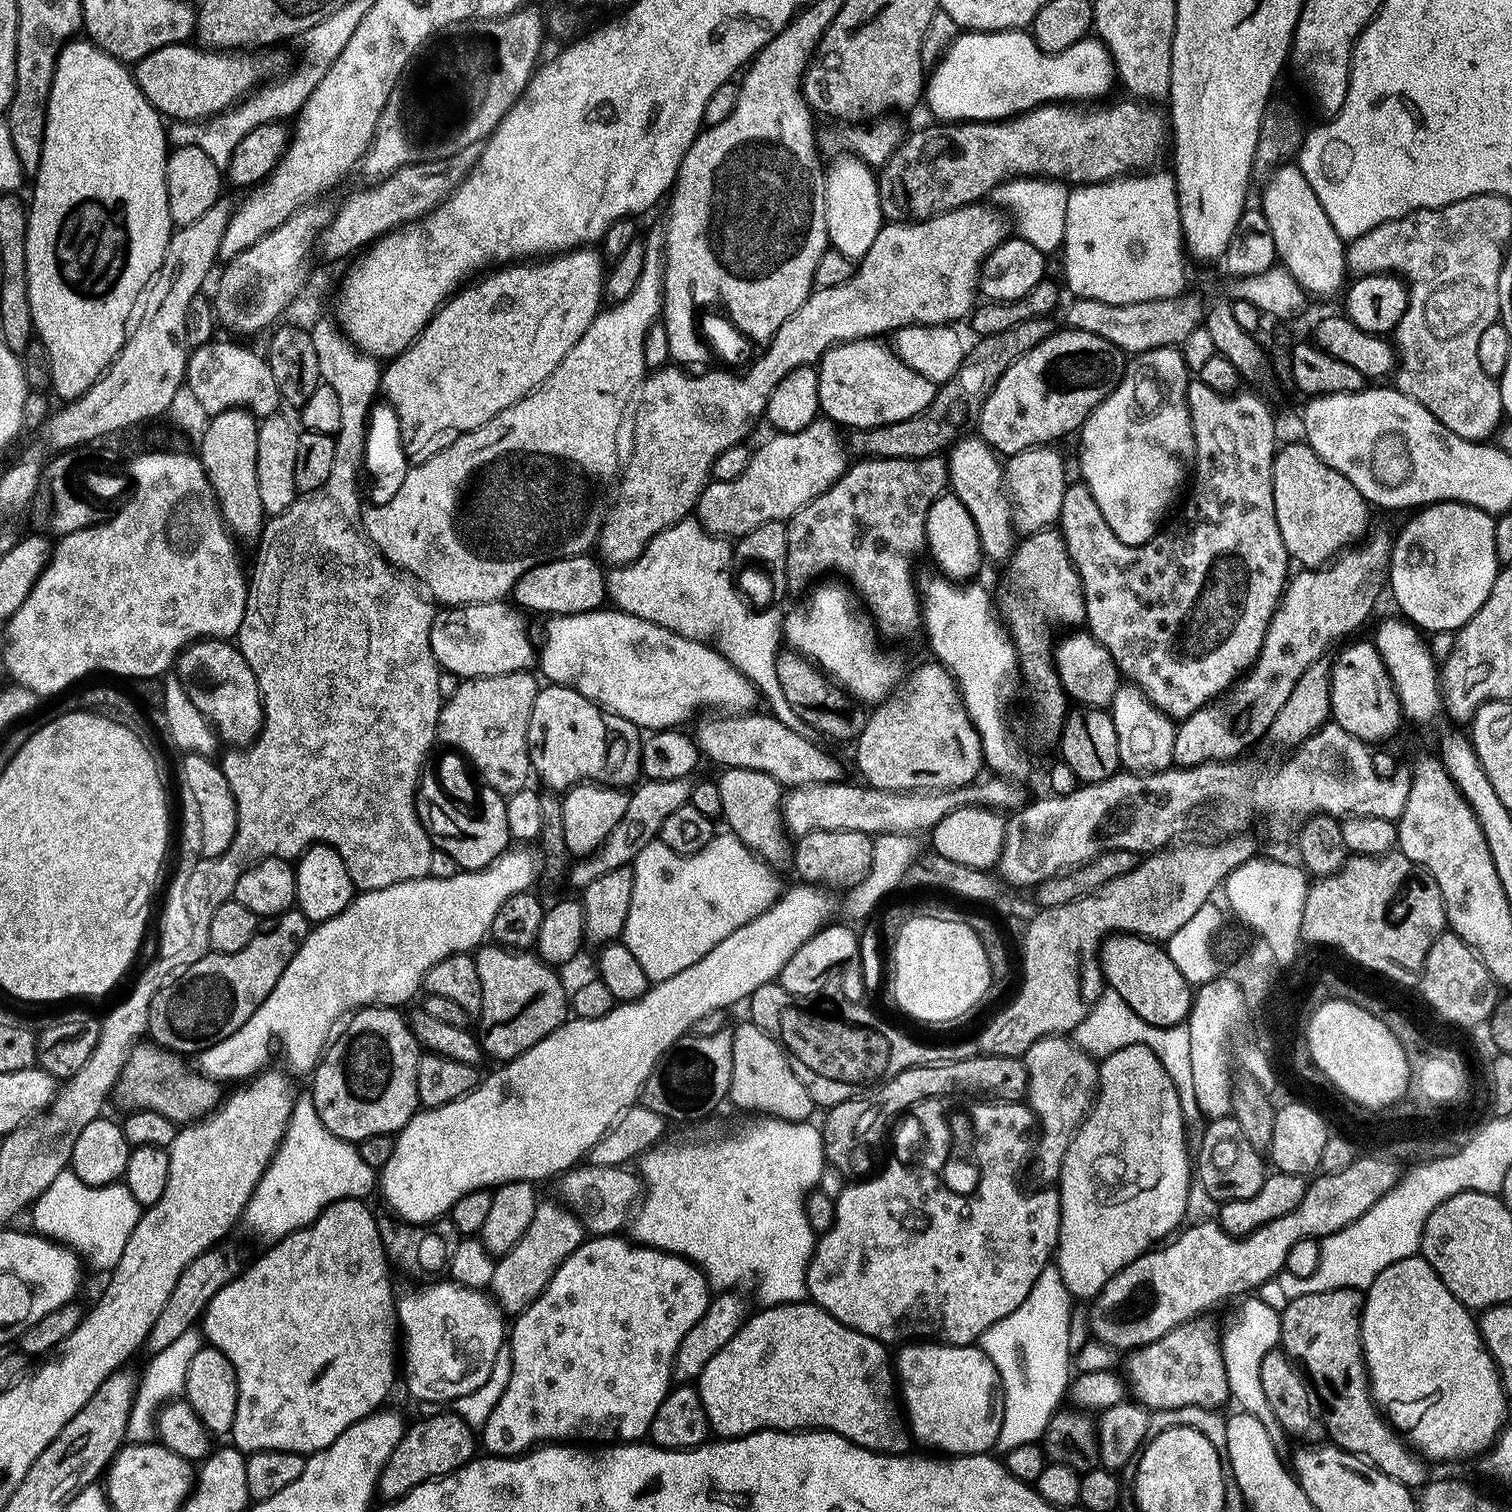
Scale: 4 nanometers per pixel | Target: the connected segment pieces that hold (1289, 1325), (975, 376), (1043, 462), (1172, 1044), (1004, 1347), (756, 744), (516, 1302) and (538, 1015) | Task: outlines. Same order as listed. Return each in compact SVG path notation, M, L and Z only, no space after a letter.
M1335 1288L1291 1297L1287 1301L1288 1305L1283 1305L1280 1314L1279 1347L1287 1354L1289 1360L1302 1368L1304 1364L1303 1371L1322 1405L1322 1419L1327 1439L1342 1450L1359 1456L1361 1460L1375 1464L1378 1470L1382 1470L1382 1474L1402 1482L1410 1489L1420 1490L1430 1479L1429 1465L1405 1443L1400 1433L1388 1423L1380 1409L1376 1407L1376 1401L1372 1399L1368 1370L1364 1366L1364 1352L1360 1348L1360 1314L1364 1310L1364 1298L1365 1293L1359 1288Z
M1039 316L1018 322L1018 326L1010 326L1008 330L1002 330L998 334L979 337L975 341L977 344L965 351L964 361L954 379L937 387L935 398L924 407L923 412L902 422L849 431L846 436L847 451L856 458L924 458L943 453L961 439L962 432L959 432L959 428L964 428L967 424L975 425L979 421L986 398L994 390L998 378L1006 374L1008 367L1022 358L1022 354L1034 350L1038 342L1052 335L1052 322L1047 316Z
M1040 444L1036 448L1027 448L1016 452L1003 461L1004 490L1008 494L1008 503L1012 506L1012 526L1017 533L1027 534L1043 528L1053 527L1060 519L1062 498L1070 483L1070 477L1064 473L1064 460L1055 452L1055 447Z
M1104 990L1104 993L1096 1000L1096 1005L1089 1007L1084 1013L1082 1022L1076 1027L1074 1043L1087 1052L1093 1058L1103 1058L1114 1054L1120 1048L1131 1044L1145 1044L1162 1062L1166 1074L1170 1074L1170 1082L1174 1082L1174 1090L1178 1090L1178 1102L1182 1106L1184 1115L1184 1127L1189 1133L1196 1134L1205 1127L1206 1117L1200 1112L1195 1101L1193 1087L1193 1073L1190 1063L1190 1041L1189 1031L1185 1023L1175 1024L1169 1028L1159 1028L1134 1014L1122 998L1111 990Z
M1049 1266L1038 1274L1038 1282L1034 1282L1034 1290L1026 1294L1026 1302L1014 1310L1014 1314L1006 1314L990 1330L980 1335L978 1346L994 1362L1000 1375L1000 1386L1004 1394L1004 1417L1000 1433L996 1439L996 1448L1001 1453L1014 1450L1014 1446L1035 1444L1043 1437L1050 1418L1061 1407L1060 1398L1065 1397L1070 1384L1070 1348L1068 1352L1068 1331L1072 1328L1072 1304L1074 1297L1068 1293L1062 1282L1062 1274L1054 1266Z
M712 714L709 720L704 720L694 731L697 748L705 757L720 764L721 769L745 768L758 770L762 774L770 774L785 789L806 787L808 784L835 784L841 779L844 768L824 748L819 748L814 741L802 733L794 733L789 727L775 720L771 714Z
M541 1199L537 1203L534 1219L530 1222L530 1226L526 1226L526 1234L522 1234L522 1238L518 1238L518 1242L514 1242L514 1246L505 1256L499 1257L495 1261L490 1295L500 1305L501 1312L505 1314L524 1312L526 1306L530 1306L530 1302L534 1302L534 1298L538 1298L542 1294L542 1290L546 1290L546 1286L550 1282L550 1278L554 1278L558 1266L562 1266L562 1262L566 1262L566 1258L570 1258L570 1254L574 1254L574 1250L578 1250L578 1246L586 1239L586 1233L579 1218L563 1203L553 1200Z
M495 942L477 947L474 959L478 966L478 978L482 981L482 1006L478 1013L480 1028L478 1039L485 1057L493 1056L496 1062L507 1062L521 1056L530 1046L538 1046L554 1030L563 1026L570 1016L570 992L560 981L560 976L553 965L541 960L528 950L509 950Z

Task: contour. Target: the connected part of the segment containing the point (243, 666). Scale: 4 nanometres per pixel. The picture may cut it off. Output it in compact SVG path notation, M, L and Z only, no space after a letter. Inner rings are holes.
M205 638L189 644L179 656L174 665L175 675L179 676L184 687L190 694L190 702L198 706L198 710L208 719L209 724L216 730L217 737L224 740L232 748L247 748L256 740L260 727L264 725L264 703L258 690L258 678L254 678L254 670L246 662L235 643L228 640Z

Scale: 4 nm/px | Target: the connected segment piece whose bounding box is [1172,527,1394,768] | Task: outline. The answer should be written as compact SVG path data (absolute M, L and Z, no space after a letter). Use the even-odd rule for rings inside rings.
M1374 528L1359 542L1345 548L1331 562L1319 568L1300 570L1297 576L1295 573L1285 583L1280 603L1272 614L1255 662L1222 697L1217 697L1205 707L1200 707L1177 725L1172 754L1172 761L1177 767L1192 768L1194 765L1237 759L1238 754L1258 738L1263 739L1267 735L1268 728L1285 705L1286 698L1293 693L1294 686L1307 668L1315 660L1321 659L1323 650L1334 640L1367 622L1368 615L1380 596L1380 587L1385 587L1386 584L1394 539L1391 531L1388 533L1384 528Z

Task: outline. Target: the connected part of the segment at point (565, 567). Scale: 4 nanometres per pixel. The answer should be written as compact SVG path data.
M588 554L567 556L548 560L545 564L535 564L530 570L526 570L526 574L522 574L522 578L518 578L510 593L511 599L521 609L529 608L532 612L545 612L545 617L548 618L597 611L606 600L606 572L595 559L592 561L590 557Z

